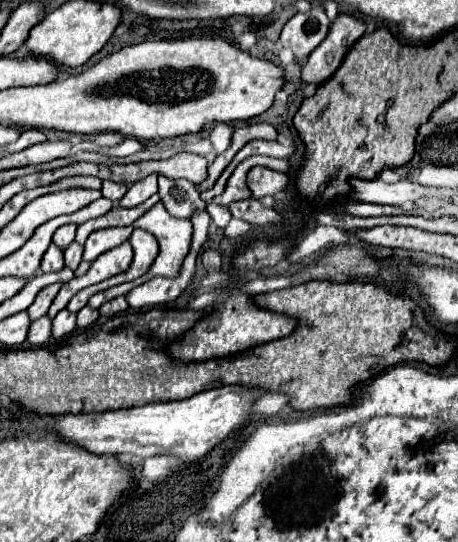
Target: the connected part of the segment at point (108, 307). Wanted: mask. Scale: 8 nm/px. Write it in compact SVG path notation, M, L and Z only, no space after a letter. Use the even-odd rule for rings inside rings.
M117 297L117 299L111 299L107 303L103 303L103 307L99 309L103 317L115 317L119 313L125 313L129 309L129 303L125 297Z

